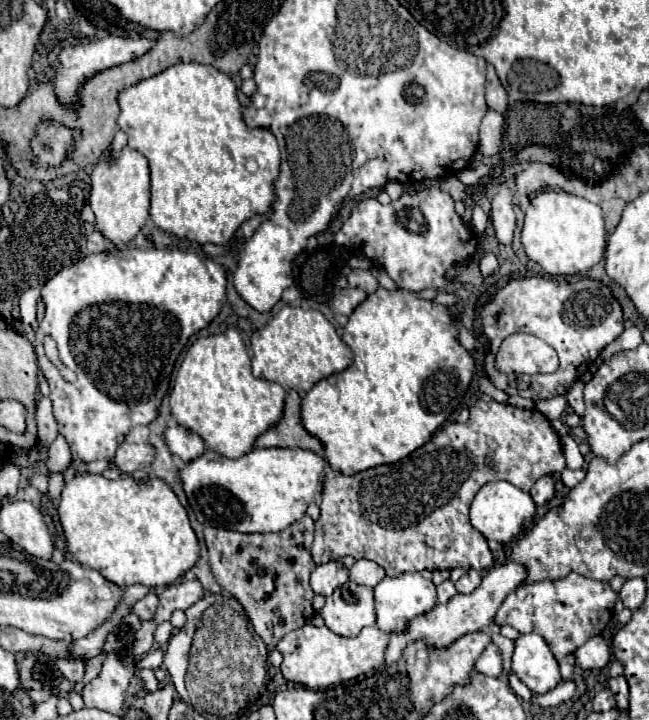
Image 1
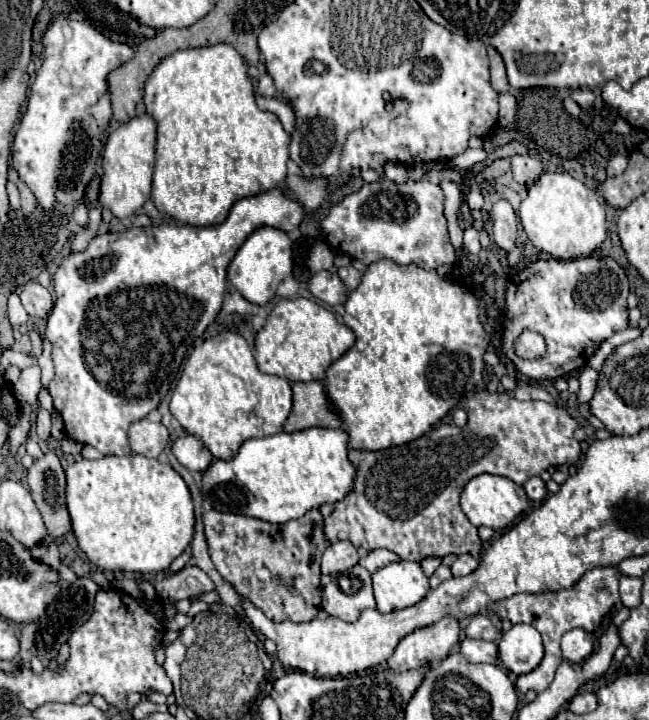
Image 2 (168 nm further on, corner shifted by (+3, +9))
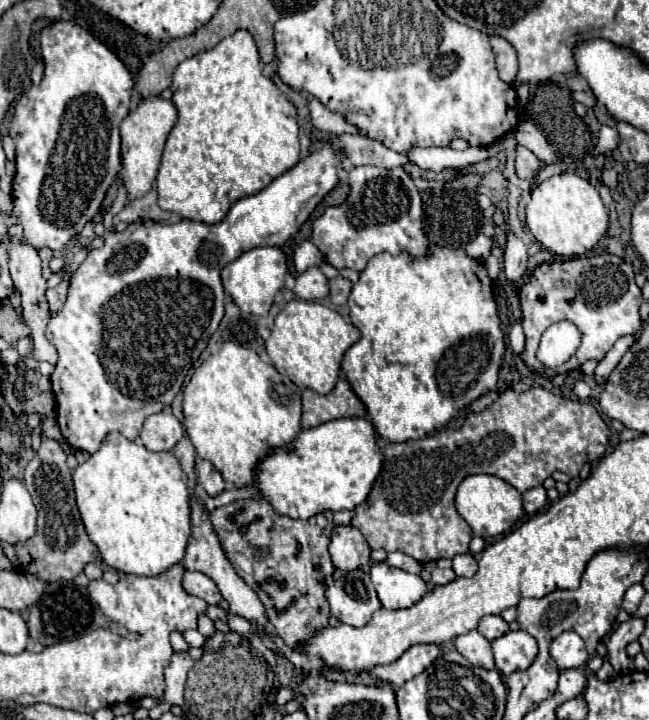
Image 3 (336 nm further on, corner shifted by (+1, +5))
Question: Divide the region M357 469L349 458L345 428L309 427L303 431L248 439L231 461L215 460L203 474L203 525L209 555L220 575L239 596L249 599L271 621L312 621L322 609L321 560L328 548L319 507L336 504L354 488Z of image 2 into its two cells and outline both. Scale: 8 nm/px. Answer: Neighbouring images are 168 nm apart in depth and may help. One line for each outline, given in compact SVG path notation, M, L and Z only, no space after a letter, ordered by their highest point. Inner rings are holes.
M309 427L303 431L248 439L240 446L231 461L215 460L203 474L202 496L204 509L247 515L264 522L283 524L301 519L312 509L321 505L336 504L354 488L357 469L349 458L349 433L345 428Z
M206 509L203 525L216 570L239 596L249 599L268 619L276 623L303 623L312 621L320 613L323 599L321 560L329 543L324 534L325 518L319 509L283 524Z

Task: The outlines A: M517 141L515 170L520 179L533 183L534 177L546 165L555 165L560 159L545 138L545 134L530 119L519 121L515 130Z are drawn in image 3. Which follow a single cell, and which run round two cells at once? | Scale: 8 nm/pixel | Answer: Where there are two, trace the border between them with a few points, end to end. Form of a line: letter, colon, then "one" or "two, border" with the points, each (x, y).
A: two, border (518, 145), (528, 148), (544, 164)

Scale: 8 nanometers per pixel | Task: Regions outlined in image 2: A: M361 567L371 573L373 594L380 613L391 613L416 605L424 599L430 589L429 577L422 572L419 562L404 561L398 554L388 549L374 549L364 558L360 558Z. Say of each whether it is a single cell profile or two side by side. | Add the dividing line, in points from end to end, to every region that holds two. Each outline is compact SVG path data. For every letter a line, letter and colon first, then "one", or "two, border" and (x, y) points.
A: two, border (402, 560), (381, 566), (371, 573)

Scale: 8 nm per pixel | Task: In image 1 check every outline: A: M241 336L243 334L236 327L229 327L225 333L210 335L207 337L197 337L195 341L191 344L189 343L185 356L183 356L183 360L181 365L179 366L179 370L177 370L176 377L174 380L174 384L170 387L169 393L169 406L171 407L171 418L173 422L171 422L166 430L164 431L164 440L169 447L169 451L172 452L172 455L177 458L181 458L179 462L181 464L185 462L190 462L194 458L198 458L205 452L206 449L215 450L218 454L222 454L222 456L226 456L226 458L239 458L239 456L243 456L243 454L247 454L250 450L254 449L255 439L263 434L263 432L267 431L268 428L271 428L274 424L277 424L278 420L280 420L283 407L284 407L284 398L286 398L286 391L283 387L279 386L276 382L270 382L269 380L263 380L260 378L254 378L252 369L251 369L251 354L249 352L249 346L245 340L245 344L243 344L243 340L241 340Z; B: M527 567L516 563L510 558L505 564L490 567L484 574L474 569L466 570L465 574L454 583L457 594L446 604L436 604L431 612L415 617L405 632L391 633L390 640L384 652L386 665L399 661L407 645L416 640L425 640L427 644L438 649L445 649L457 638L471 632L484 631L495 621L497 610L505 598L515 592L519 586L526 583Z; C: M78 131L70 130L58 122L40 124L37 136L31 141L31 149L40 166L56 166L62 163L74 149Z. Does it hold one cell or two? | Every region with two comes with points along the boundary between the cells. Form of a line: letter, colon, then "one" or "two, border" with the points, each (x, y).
A: two, border (173, 422), (175, 421), (191, 429), (202, 440), (206, 448)
B: two, border (483, 574), (480, 582), (472, 591), (457, 593)
C: one

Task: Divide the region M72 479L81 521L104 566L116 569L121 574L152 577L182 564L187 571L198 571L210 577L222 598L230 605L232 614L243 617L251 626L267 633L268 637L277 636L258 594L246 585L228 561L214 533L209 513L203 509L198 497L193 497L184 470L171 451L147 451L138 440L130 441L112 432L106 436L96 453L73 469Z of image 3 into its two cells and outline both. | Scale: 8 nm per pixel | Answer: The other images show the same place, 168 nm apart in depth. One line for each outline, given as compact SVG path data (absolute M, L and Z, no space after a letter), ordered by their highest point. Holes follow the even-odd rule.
M112 432L96 453L73 469L72 479L81 521L104 566L121 574L152 577L181 564L192 533L193 491L189 489L184 470L171 451L147 451L138 440L130 441Z
M194 496L191 500L191 520L192 520L192 533L189 543L187 544L184 558L181 564L187 571L198 571L210 577L222 598L226 599L229 606L229 611L235 615L239 615L251 623L251 626L264 631L267 636L277 636L274 626L270 623L270 619L266 616L266 608L262 601L258 598L258 594L246 585L245 581L236 573L236 570L228 561L222 547L220 546L219 539L216 538L213 527L211 525L209 513L206 512L201 506L198 497Z

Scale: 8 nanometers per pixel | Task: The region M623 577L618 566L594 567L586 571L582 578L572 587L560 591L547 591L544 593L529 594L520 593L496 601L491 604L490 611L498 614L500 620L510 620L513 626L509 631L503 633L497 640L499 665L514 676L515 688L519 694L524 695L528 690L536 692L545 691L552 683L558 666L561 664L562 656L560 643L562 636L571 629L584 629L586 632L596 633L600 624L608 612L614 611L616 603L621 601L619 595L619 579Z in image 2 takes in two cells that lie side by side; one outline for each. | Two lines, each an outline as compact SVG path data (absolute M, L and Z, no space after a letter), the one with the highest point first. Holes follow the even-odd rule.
M618 566L594 567L586 571L572 587L560 591L544 593L520 593L491 604L490 611L498 614L500 620L510 620L512 624L528 624L539 631L544 647L544 657L536 669L525 675L514 676L515 688L524 695L528 690L545 691L552 683L562 656L560 643L562 636L571 629L584 629L596 633L608 612L614 611L616 603L621 601L619 579L623 577Z
M513 624L497 640L499 665L512 676L525 675L538 667L544 657L541 635L528 624Z

